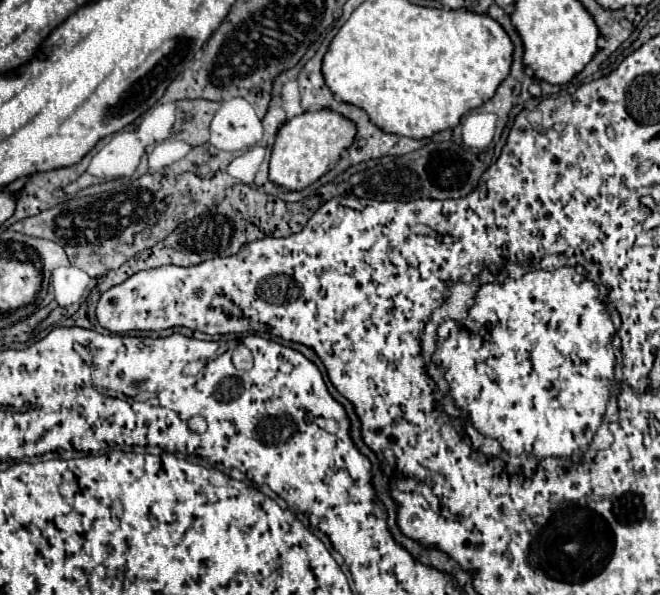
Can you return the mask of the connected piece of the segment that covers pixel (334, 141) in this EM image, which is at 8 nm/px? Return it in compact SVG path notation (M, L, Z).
M331 109L307 111L303 115L289 119L277 133L271 153L269 179L291 191L305 189L307 185L315 183L321 175L325 175L337 165L339 155L351 147L355 135L357 135L357 125Z

